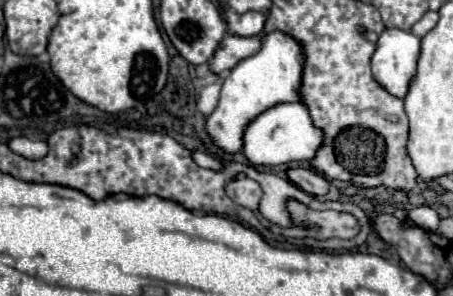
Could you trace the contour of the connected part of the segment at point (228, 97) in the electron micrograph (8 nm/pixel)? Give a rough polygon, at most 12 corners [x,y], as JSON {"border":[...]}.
{"border":[[279,31],[223,79],[213,145],[241,151],[249,121],[299,101],[303,51]]}

